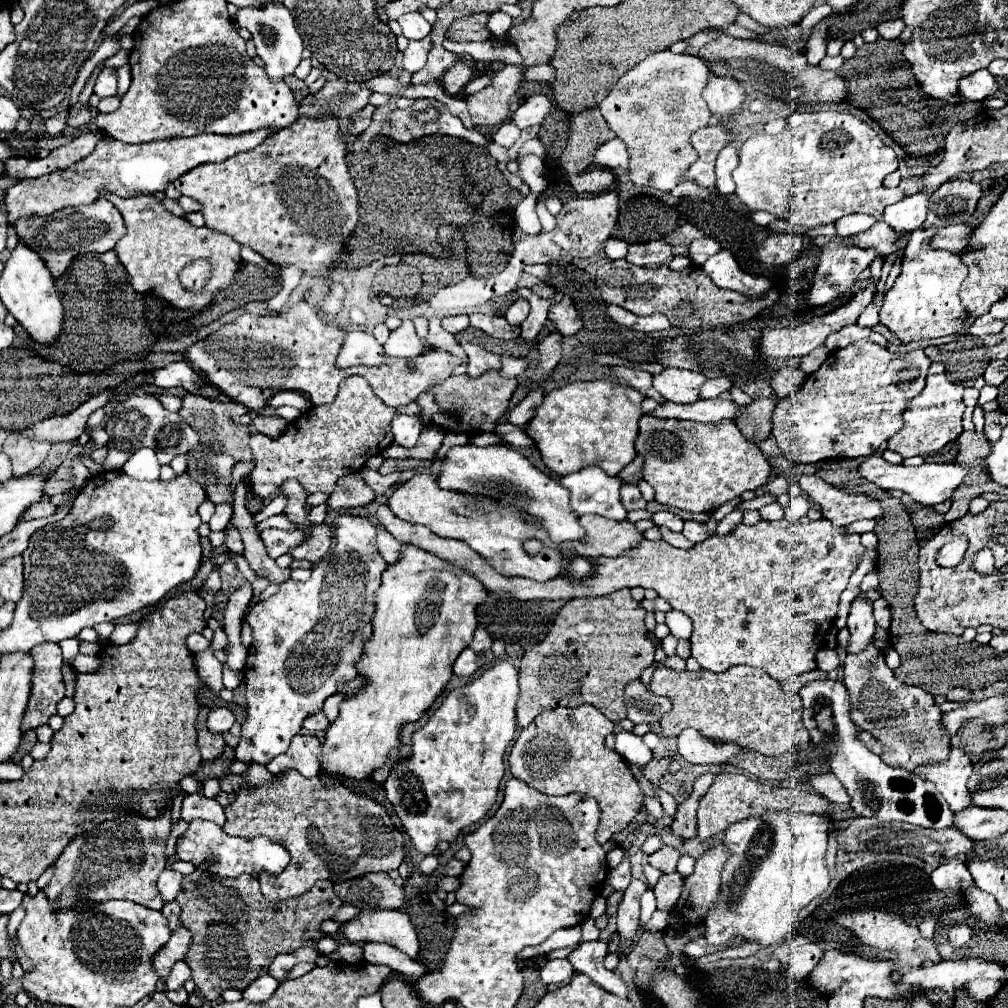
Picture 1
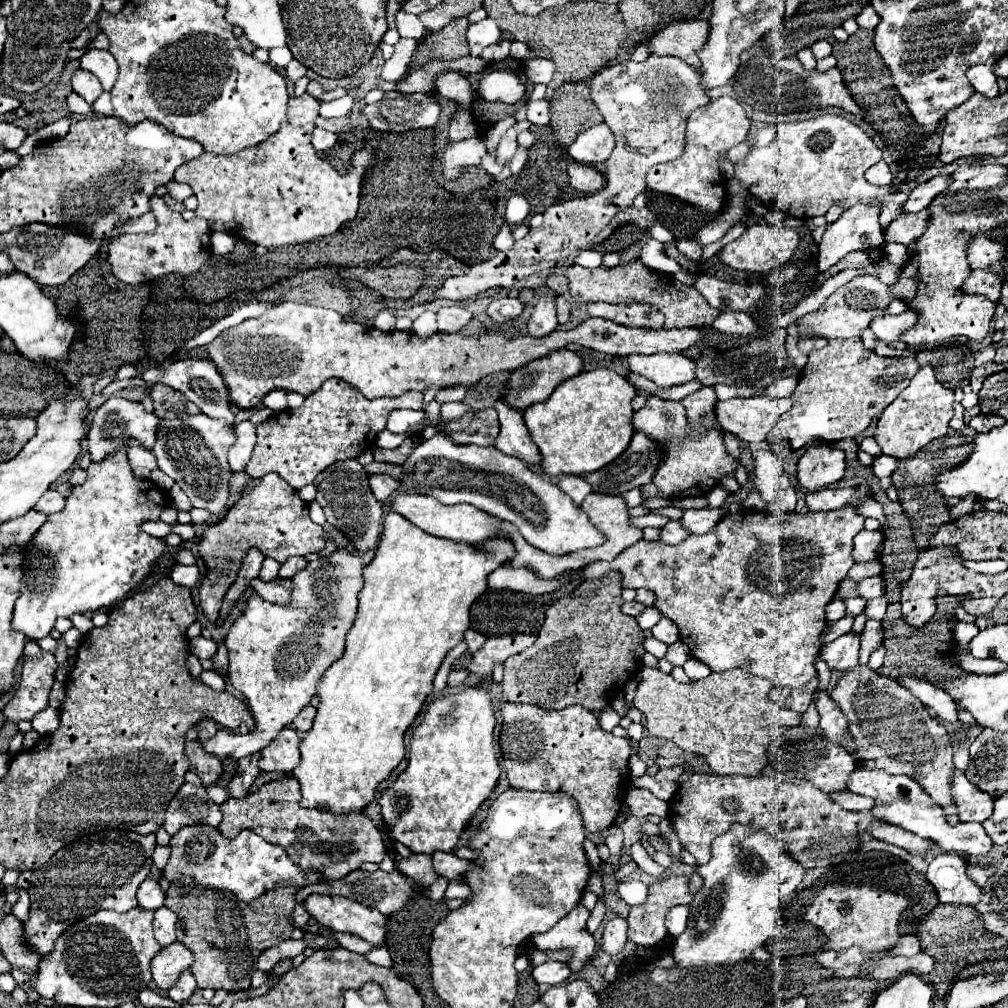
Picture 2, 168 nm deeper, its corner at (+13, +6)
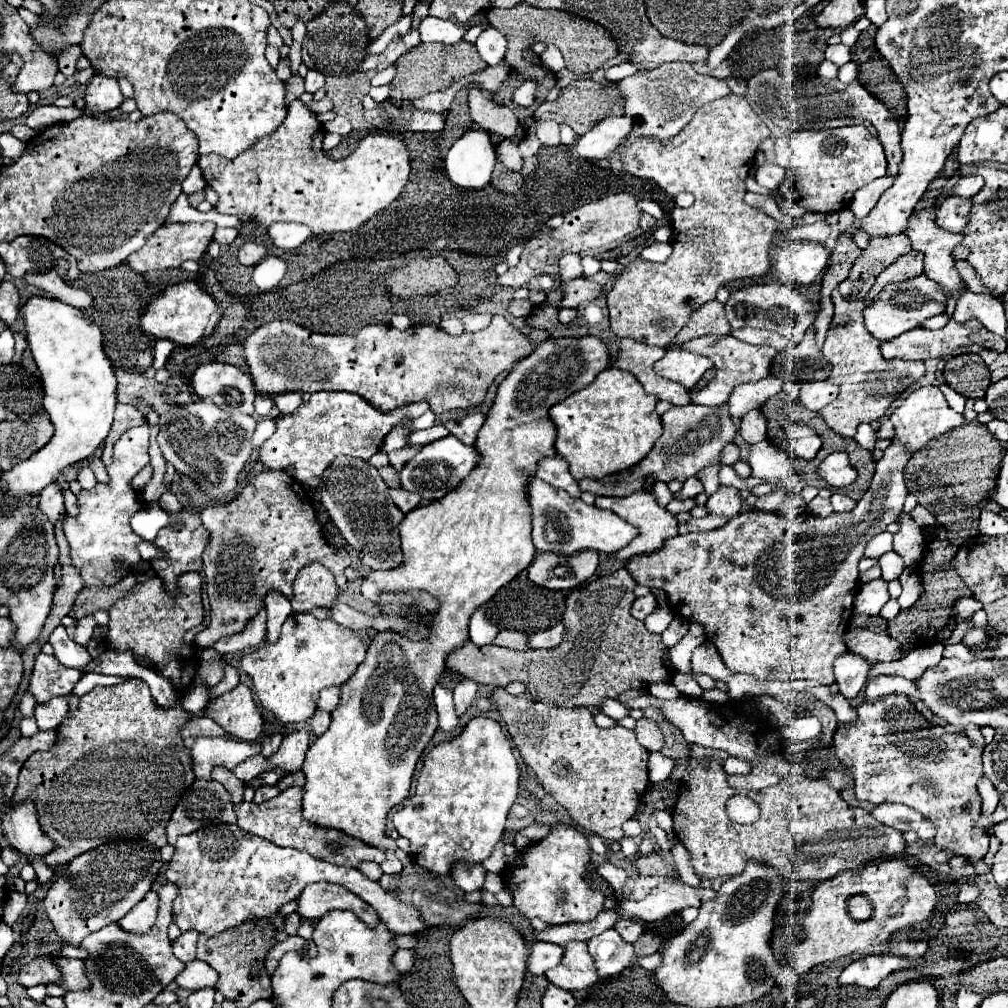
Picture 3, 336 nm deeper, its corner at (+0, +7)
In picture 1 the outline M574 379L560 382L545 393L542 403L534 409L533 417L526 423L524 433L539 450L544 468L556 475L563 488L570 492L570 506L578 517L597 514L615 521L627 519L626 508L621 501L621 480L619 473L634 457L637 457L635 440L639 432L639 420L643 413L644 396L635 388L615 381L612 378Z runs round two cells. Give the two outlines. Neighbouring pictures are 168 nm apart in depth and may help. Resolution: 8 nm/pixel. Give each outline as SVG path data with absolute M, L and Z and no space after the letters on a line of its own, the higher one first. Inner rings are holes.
M612 378L574 379L574 381L560 382L545 393L542 403L534 409L533 417L526 423L524 433L535 443L539 450L544 468L556 475L556 478L579 472L587 466L599 466L609 476L617 476L624 466L637 457L635 440L639 432L639 420L643 413L644 396L635 388L615 381Z
M587 466L558 479L570 492L570 506L578 517L597 514L615 521L627 519L627 511L621 501L619 475L609 476L599 466Z

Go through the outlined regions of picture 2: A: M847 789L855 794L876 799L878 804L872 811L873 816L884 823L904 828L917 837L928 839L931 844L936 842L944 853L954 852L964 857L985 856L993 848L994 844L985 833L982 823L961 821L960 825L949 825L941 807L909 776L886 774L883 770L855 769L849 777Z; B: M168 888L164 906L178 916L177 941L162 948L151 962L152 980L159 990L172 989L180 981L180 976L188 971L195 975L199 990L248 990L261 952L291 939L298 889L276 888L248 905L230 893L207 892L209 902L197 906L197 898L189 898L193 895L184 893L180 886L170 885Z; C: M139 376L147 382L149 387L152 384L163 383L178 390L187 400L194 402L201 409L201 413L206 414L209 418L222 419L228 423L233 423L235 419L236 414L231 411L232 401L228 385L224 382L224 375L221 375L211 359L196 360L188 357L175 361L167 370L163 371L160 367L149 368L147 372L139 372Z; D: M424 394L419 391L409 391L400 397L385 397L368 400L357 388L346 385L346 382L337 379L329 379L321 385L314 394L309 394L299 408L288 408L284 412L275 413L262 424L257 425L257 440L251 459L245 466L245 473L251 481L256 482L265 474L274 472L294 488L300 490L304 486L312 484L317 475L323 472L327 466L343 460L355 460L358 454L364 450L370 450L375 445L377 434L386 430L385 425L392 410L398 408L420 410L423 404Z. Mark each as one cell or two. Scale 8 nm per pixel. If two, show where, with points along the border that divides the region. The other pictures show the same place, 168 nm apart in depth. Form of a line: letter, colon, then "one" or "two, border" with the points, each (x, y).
A: one
B: two, border (177, 941), (184, 945), (193, 955), (190, 970)
C: one
D: one

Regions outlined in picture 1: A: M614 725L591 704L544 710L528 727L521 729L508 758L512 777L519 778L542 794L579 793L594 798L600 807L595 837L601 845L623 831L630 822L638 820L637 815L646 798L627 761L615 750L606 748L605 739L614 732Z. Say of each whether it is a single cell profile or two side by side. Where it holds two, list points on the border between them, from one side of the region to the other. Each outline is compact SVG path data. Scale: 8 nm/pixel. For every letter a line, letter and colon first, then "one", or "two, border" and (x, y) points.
A: one

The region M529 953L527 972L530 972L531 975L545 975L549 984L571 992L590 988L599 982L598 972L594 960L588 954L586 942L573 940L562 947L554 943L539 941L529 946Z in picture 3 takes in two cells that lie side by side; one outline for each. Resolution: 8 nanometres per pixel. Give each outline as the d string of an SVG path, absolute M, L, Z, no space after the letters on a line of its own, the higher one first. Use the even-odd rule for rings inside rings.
M570 941L564 947L562 960L559 965L548 969L544 975L549 984L557 985L569 992L590 988L599 982L598 972L586 942Z
M535 942L529 946L527 972L531 975L544 975L548 969L559 965L564 953L564 947L550 942Z

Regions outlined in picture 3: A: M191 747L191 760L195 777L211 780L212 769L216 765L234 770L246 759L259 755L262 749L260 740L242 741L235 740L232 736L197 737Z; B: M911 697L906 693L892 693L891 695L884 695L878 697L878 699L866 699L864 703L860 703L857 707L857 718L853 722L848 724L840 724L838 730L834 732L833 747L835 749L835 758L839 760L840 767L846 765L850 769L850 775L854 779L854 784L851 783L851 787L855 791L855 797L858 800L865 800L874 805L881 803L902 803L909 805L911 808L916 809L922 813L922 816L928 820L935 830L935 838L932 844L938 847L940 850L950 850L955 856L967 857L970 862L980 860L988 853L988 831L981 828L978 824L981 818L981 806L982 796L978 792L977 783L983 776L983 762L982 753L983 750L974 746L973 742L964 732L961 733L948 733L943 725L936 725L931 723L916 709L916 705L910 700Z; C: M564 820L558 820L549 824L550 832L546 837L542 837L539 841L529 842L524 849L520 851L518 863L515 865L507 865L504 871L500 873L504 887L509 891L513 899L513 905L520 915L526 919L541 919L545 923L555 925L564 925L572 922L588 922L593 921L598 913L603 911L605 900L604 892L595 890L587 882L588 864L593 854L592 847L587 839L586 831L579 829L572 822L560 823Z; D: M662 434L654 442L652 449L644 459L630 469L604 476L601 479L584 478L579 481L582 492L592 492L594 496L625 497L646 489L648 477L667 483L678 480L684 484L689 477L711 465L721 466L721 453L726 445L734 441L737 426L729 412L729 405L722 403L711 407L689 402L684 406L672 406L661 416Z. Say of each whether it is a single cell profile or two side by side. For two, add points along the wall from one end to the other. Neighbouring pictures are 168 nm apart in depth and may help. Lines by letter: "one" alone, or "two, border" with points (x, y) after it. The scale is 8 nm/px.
A: one
B: one
C: one
D: one

